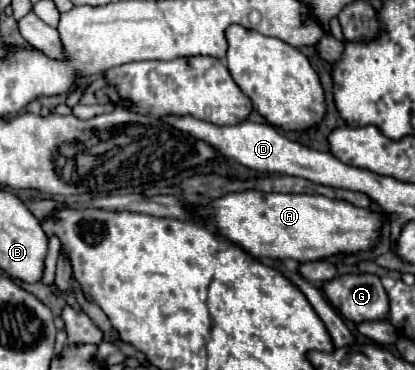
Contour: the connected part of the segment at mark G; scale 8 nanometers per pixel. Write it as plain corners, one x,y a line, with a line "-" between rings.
345,274
323,284
323,290
347,320
375,322
385,320
389,314
387,292
375,274

